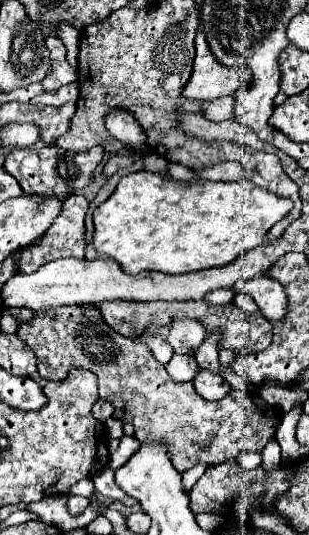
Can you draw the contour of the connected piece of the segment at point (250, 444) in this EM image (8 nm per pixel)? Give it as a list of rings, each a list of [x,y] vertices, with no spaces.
[[[64,305],[64,307],[50,307],[46,311],[36,311],[30,321],[24,321],[18,327],[18,337],[28,343],[28,347],[36,353],[38,359],[38,373],[44,381],[58,381],[66,377],[68,367],[86,367],[98,375],[100,381],[100,397],[110,401],[114,407],[114,417],[124,423],[132,423],[136,429],[138,439],[156,439],[170,443],[172,463],[178,473],[186,469],[206,463],[218,465],[228,459],[236,459],[242,451],[256,451],[260,453],[264,445],[274,439],[276,427],[280,425],[280,411],[270,407],[262,397],[250,395],[246,391],[230,391],[220,401],[206,401],[202,399],[192,383],[174,383],[164,365],[158,363],[146,345],[136,339],[124,337],[116,333],[100,315],[98,307],[92,305]]]

